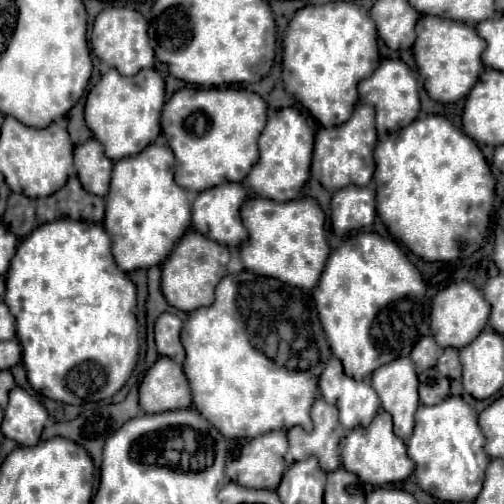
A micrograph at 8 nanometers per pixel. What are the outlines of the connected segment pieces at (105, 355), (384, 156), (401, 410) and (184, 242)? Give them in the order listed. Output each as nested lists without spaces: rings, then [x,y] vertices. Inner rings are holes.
[[[56,219],[56,221],[40,225],[26,239],[22,239],[16,255],[10,261],[10,269],[6,273],[4,303],[10,307],[10,313],[16,319],[16,337],[22,345],[22,361],[24,361],[32,389],[38,389],[38,393],[42,393],[44,397],[50,397],[54,401],[68,403],[68,405],[80,405],[80,401],[102,401],[102,399],[108,399],[114,393],[118,393],[124,387],[124,383],[128,381],[128,377],[132,375],[138,361],[138,322],[134,312],[136,302],[136,285],[126,277],[124,271],[118,269],[118,265],[110,253],[110,237],[106,235],[106,231],[100,223]]]
[[[428,115],[398,129],[386,141],[380,141],[374,151],[374,161],[376,171],[372,181],[376,187],[376,211],[392,237],[424,261],[466,259],[480,249],[488,233],[488,215],[494,203],[494,177],[482,151],[464,131],[456,129],[442,115]],[[414,233],[426,237],[426,241],[414,241]]]
[[[398,357],[372,373],[372,387],[380,397],[382,409],[388,411],[394,419],[394,433],[400,439],[408,439],[414,431],[414,413],[418,409],[418,375],[414,371],[414,363],[410,357]]]
[[[198,231],[184,233],[176,247],[162,263],[162,293],[166,301],[180,311],[194,311],[198,307],[208,307],[214,303],[214,287],[226,275],[226,265],[230,261],[230,251],[226,245],[210,241]]]

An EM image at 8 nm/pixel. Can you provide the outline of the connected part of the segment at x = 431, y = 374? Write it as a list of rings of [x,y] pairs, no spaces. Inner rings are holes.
[[[428,369],[420,373],[420,401],[424,405],[436,405],[448,397],[450,381],[442,377],[436,369]]]

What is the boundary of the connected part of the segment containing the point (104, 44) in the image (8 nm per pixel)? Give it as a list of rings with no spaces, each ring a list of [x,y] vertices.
[[[111,6],[96,15],[90,33],[90,45],[102,61],[116,67],[122,75],[136,75],[138,71],[154,65],[154,51],[148,41],[148,21],[140,13],[126,7]]]

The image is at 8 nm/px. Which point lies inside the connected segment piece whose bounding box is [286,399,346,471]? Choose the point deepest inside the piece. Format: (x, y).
(322, 441)

